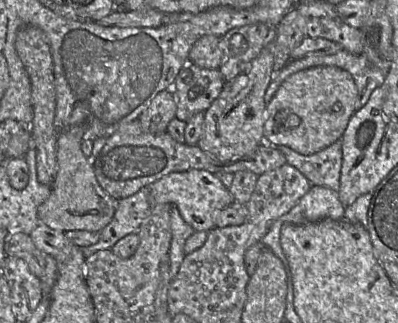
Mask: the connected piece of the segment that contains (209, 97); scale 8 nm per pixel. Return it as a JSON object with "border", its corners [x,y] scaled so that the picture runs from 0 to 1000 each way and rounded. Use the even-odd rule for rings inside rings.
{"border":[[[475,189],[445,232],[432,272],[442,300],[445,368],[470,381],[485,356],[513,350],[548,303],[565,260],[568,254],[548,214],[503,211]]]}

